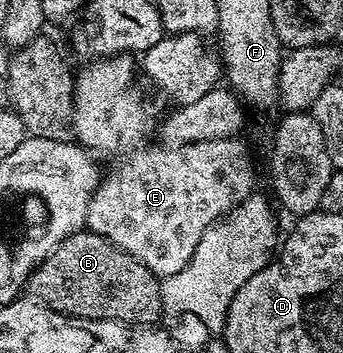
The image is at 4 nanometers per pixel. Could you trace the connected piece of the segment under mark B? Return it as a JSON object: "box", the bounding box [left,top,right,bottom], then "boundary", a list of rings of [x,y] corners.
{"box":[26,230,164,326],"boundary":[[[87,230],[63,240],[32,271],[26,288],[47,308],[64,316],[81,316],[84,320],[118,320],[121,324],[152,326],[164,312],[158,277],[142,266],[138,258]]]}

